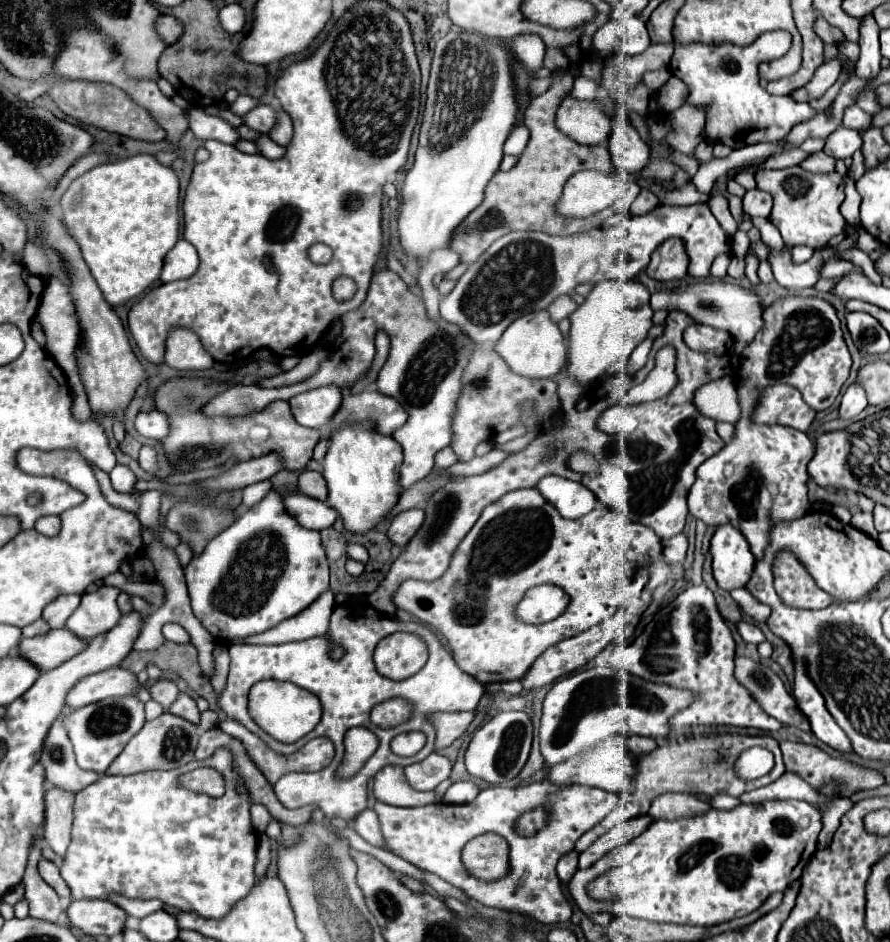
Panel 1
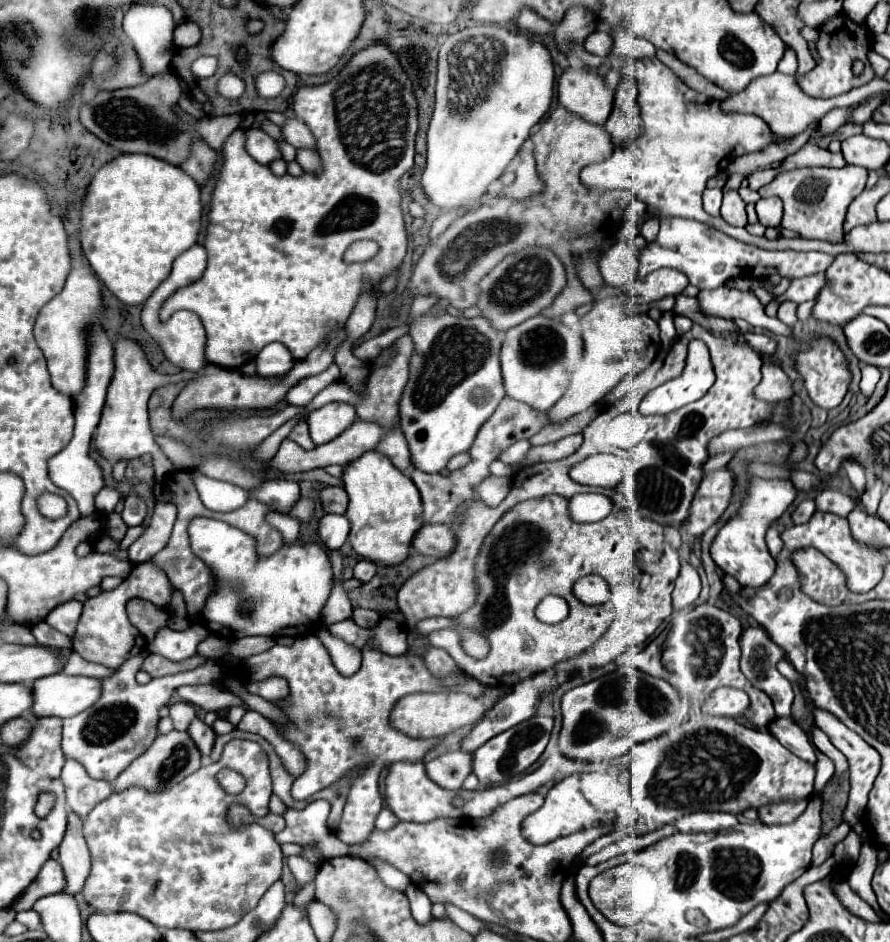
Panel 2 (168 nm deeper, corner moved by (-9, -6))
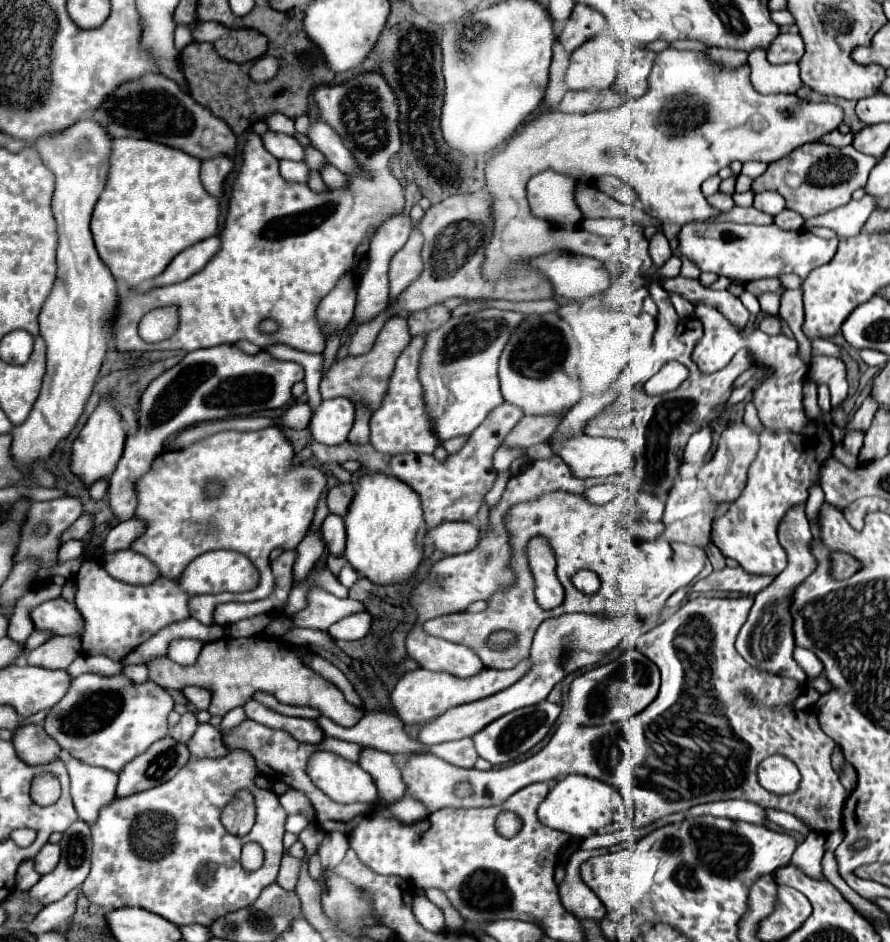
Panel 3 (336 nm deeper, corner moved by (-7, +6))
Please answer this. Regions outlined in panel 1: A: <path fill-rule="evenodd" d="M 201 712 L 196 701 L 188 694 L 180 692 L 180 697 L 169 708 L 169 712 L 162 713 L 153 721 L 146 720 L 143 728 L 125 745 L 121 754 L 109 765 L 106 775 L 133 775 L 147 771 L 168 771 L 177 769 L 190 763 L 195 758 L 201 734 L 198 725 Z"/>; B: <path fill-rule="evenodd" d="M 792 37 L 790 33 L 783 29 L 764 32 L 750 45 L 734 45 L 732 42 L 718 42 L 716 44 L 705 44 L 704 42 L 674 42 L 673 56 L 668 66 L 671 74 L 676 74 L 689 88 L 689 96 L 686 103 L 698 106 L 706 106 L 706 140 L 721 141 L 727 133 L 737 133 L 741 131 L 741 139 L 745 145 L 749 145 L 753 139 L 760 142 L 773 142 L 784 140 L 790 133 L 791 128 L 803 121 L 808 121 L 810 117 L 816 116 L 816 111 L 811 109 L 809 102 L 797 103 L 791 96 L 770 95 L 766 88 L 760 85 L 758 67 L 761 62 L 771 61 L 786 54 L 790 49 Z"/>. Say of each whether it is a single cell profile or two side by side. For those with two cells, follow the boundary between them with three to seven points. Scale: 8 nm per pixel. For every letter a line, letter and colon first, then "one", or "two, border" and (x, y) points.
A: two, border (167, 712), (176, 714), (197, 725)
B: one

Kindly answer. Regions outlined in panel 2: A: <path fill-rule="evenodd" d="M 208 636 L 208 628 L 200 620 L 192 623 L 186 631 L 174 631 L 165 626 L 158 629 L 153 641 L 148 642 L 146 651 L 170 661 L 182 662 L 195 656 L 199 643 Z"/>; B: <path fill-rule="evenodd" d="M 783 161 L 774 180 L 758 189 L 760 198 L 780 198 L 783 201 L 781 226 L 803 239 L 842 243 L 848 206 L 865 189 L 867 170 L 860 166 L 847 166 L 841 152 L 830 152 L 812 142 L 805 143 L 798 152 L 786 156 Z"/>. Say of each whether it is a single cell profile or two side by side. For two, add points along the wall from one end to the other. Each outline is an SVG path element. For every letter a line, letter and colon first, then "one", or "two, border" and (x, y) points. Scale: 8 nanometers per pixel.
A: one
B: two, border (847, 166), (803, 166), (792, 169), (780, 169)

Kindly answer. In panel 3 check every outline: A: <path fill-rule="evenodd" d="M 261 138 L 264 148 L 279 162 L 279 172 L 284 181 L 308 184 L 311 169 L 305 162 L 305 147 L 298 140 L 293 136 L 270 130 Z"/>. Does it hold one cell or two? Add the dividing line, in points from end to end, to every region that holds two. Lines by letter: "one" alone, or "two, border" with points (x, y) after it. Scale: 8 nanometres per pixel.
A: two, border (278, 161), (280, 159), (290, 159), (305, 162)

